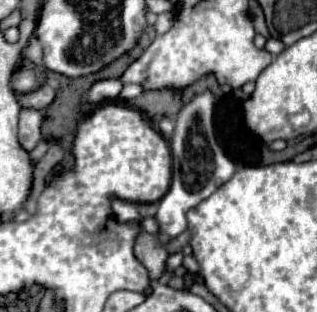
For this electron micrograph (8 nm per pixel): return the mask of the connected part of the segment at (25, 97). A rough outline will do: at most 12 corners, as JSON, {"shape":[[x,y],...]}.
{"shape":[[48,82],[28,94],[16,94],[22,108],[46,110],[56,98]]}

